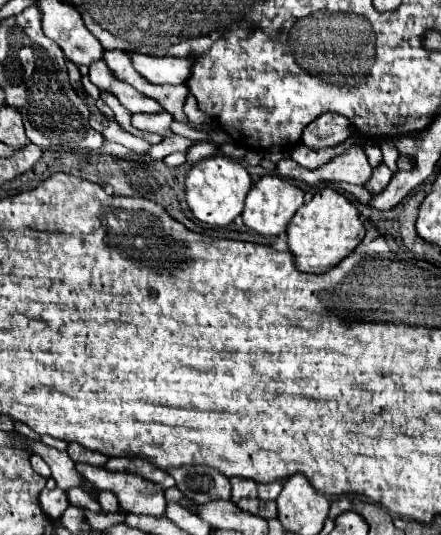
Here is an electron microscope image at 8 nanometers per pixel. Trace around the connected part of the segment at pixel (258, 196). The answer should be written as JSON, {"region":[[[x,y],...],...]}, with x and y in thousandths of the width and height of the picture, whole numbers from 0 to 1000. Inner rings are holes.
{"region":[[[599,327],[571,346],[571,353],[558,368],[558,383],[553,383],[553,394],[549,394],[549,413],[562,428],[580,432],[585,439],[626,443],[626,439],[649,432],[653,413],[667,406],[671,391],[685,379],[689,379],[689,357],[667,338],[630,331],[630,327]]]}

